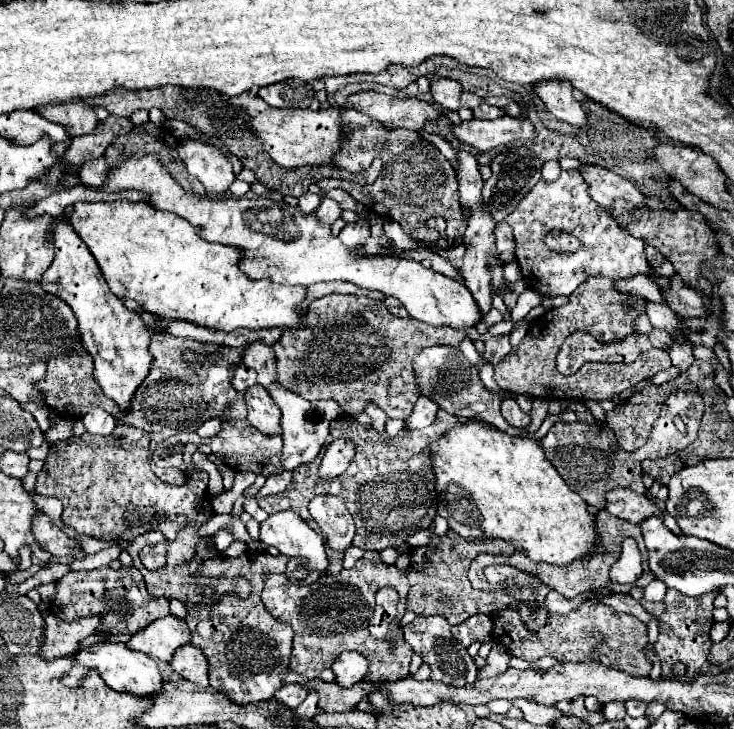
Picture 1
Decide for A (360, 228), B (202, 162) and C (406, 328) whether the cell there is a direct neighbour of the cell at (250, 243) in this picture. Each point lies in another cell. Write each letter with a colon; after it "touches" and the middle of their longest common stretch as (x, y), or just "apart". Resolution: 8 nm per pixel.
A: touches (345, 245)
B: touches (214, 195)
C: touches (435, 325)

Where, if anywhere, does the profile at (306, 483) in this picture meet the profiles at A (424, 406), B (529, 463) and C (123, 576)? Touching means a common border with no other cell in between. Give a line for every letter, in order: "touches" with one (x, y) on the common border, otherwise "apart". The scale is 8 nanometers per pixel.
A: touches (426, 426)
B: touches (432, 466)
C: apart

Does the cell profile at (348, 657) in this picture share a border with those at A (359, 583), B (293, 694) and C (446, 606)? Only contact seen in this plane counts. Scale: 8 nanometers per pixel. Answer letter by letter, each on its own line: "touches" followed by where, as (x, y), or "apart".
A: touches (359, 654)
B: apart
C: apart

